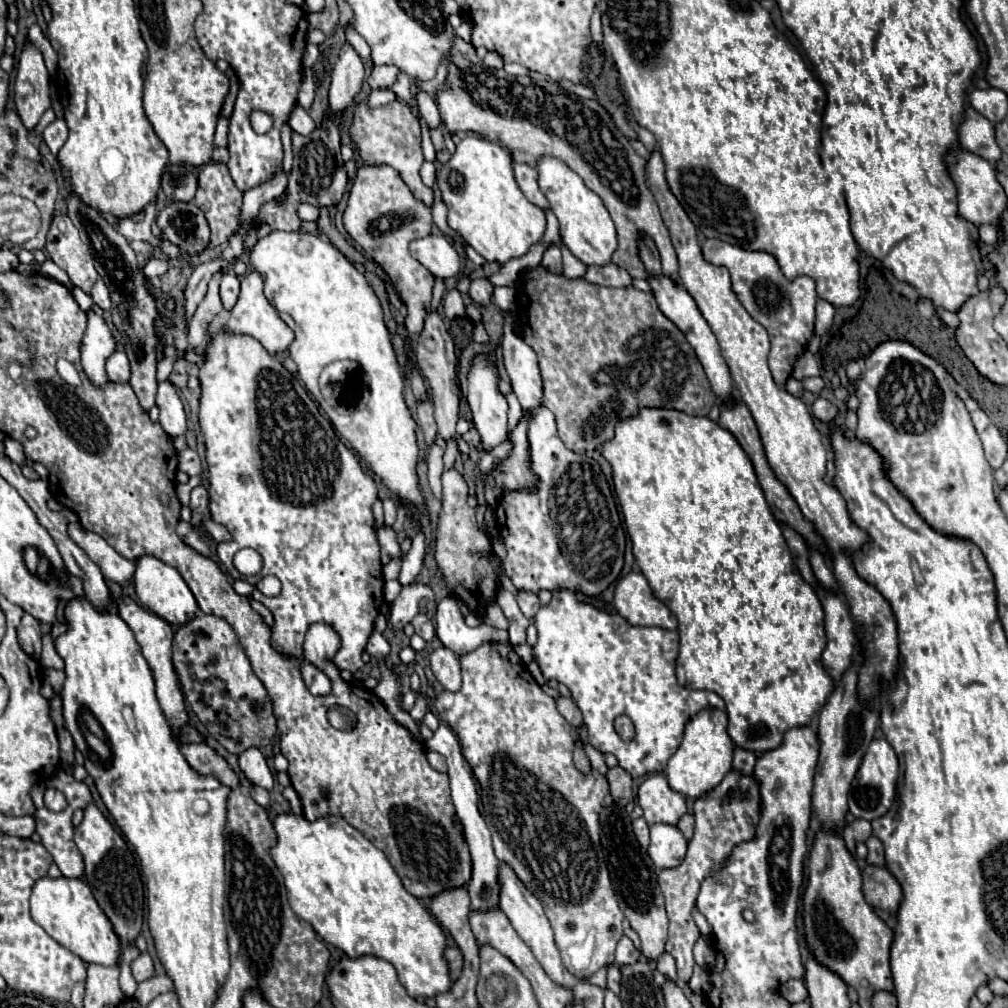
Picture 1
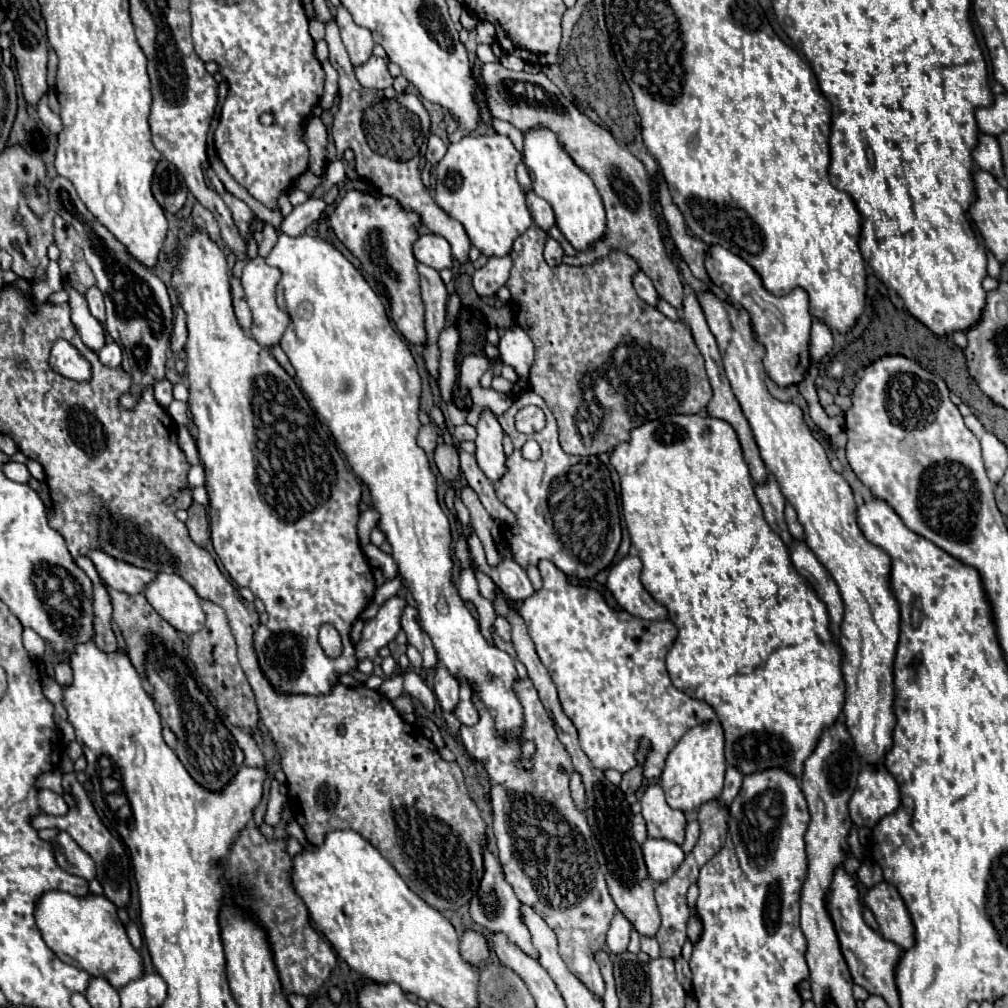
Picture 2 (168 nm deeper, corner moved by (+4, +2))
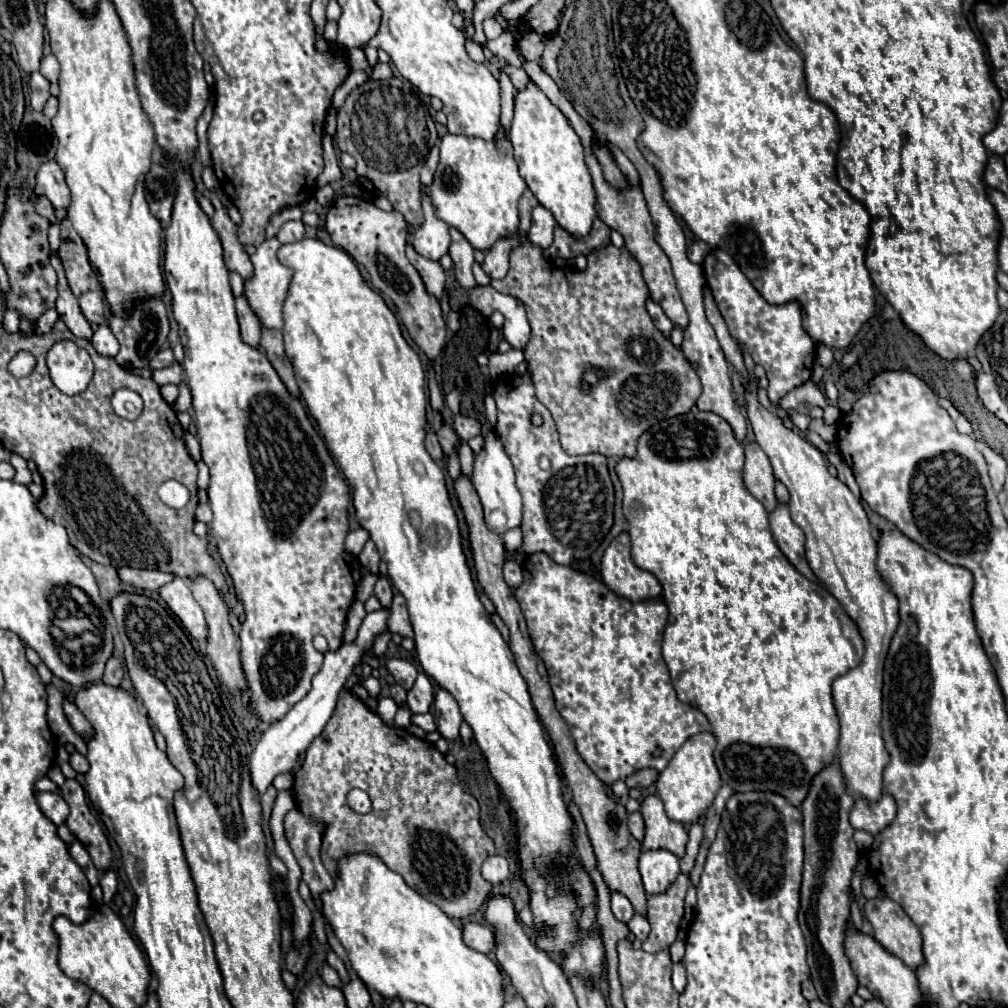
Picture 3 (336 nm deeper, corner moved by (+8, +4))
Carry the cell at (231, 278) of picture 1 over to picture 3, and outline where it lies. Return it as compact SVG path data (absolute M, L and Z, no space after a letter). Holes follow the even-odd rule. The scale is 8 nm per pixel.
M238 296L236 298L236 314L238 314L238 322L240 322L240 332L242 332L242 340L254 348L258 348L260 344L260 336L262 336L262 330L260 330L260 322L258 318L254 316L254 312L250 310L248 302L244 296Z

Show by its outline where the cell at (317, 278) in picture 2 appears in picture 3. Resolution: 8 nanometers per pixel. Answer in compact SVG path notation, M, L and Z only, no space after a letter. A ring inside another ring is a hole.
M302 238L292 244L282 244L278 260L294 270L288 296L284 300L284 344L296 374L300 394L308 406L308 412L316 418L326 446L338 466L342 468L356 508L356 520L370 532L382 560L388 564L388 576L402 592L408 604L410 622L414 628L414 642L418 660L424 672L446 688L458 702L464 720L470 724L478 746L482 748L490 772L498 782L510 812L518 818L520 858L530 890L530 908L536 916L536 924L550 924L550 930L538 932L538 948L554 954L562 960L566 974L584 976L590 984L602 972L604 946L600 936L588 932L588 936L576 936L578 908L574 896L556 896L548 900L544 896L544 880L540 878L546 862L560 860L556 852L572 848L572 820L562 796L562 780L558 766L552 758L552 750L546 742L544 730L538 722L538 714L530 702L530 694L524 678L520 676L514 656L500 632L486 614L478 600L470 568L462 554L458 520L452 510L444 474L424 448L424 424L426 424L426 394L424 394L424 370L418 354L408 346L398 326L396 316L386 306L380 294L368 288L358 272L356 262L342 248L326 246L314 238Z

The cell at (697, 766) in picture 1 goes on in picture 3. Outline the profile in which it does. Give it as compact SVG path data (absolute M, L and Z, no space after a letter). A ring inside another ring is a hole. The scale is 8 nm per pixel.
M698 732L682 744L682 748L668 762L668 766L660 772L656 780L656 788L658 788L658 796L664 802L666 814L672 820L680 824L698 822L700 816L708 810L708 806L712 806L714 796L722 786L722 780L714 762L714 748L716 748L716 736L712 732Z

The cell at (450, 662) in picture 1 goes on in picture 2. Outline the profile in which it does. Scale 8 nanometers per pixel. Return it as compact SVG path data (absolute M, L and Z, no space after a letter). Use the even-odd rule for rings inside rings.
M438 668L436 676L434 676L434 694L444 712L454 712L454 708L458 704L458 690L460 690L460 686L450 676L450 672Z

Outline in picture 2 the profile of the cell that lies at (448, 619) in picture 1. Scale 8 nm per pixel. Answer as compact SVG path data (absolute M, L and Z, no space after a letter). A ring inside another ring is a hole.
M460 680L462 686L460 686L460 702L458 702L458 708L456 708L456 718L466 724L466 726L472 726L478 722L478 710L476 706L472 704L472 692L470 692L470 686L466 680Z

